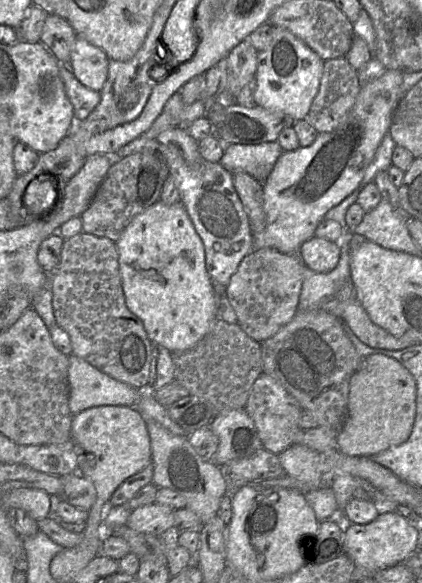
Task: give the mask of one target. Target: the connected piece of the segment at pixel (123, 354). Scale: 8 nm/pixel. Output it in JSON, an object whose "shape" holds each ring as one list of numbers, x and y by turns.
{"shape":[[85,232,66,239,50,287,57,325,69,334,73,354,118,381,136,389,146,387,152,342,143,322,126,306,115,242]]}

